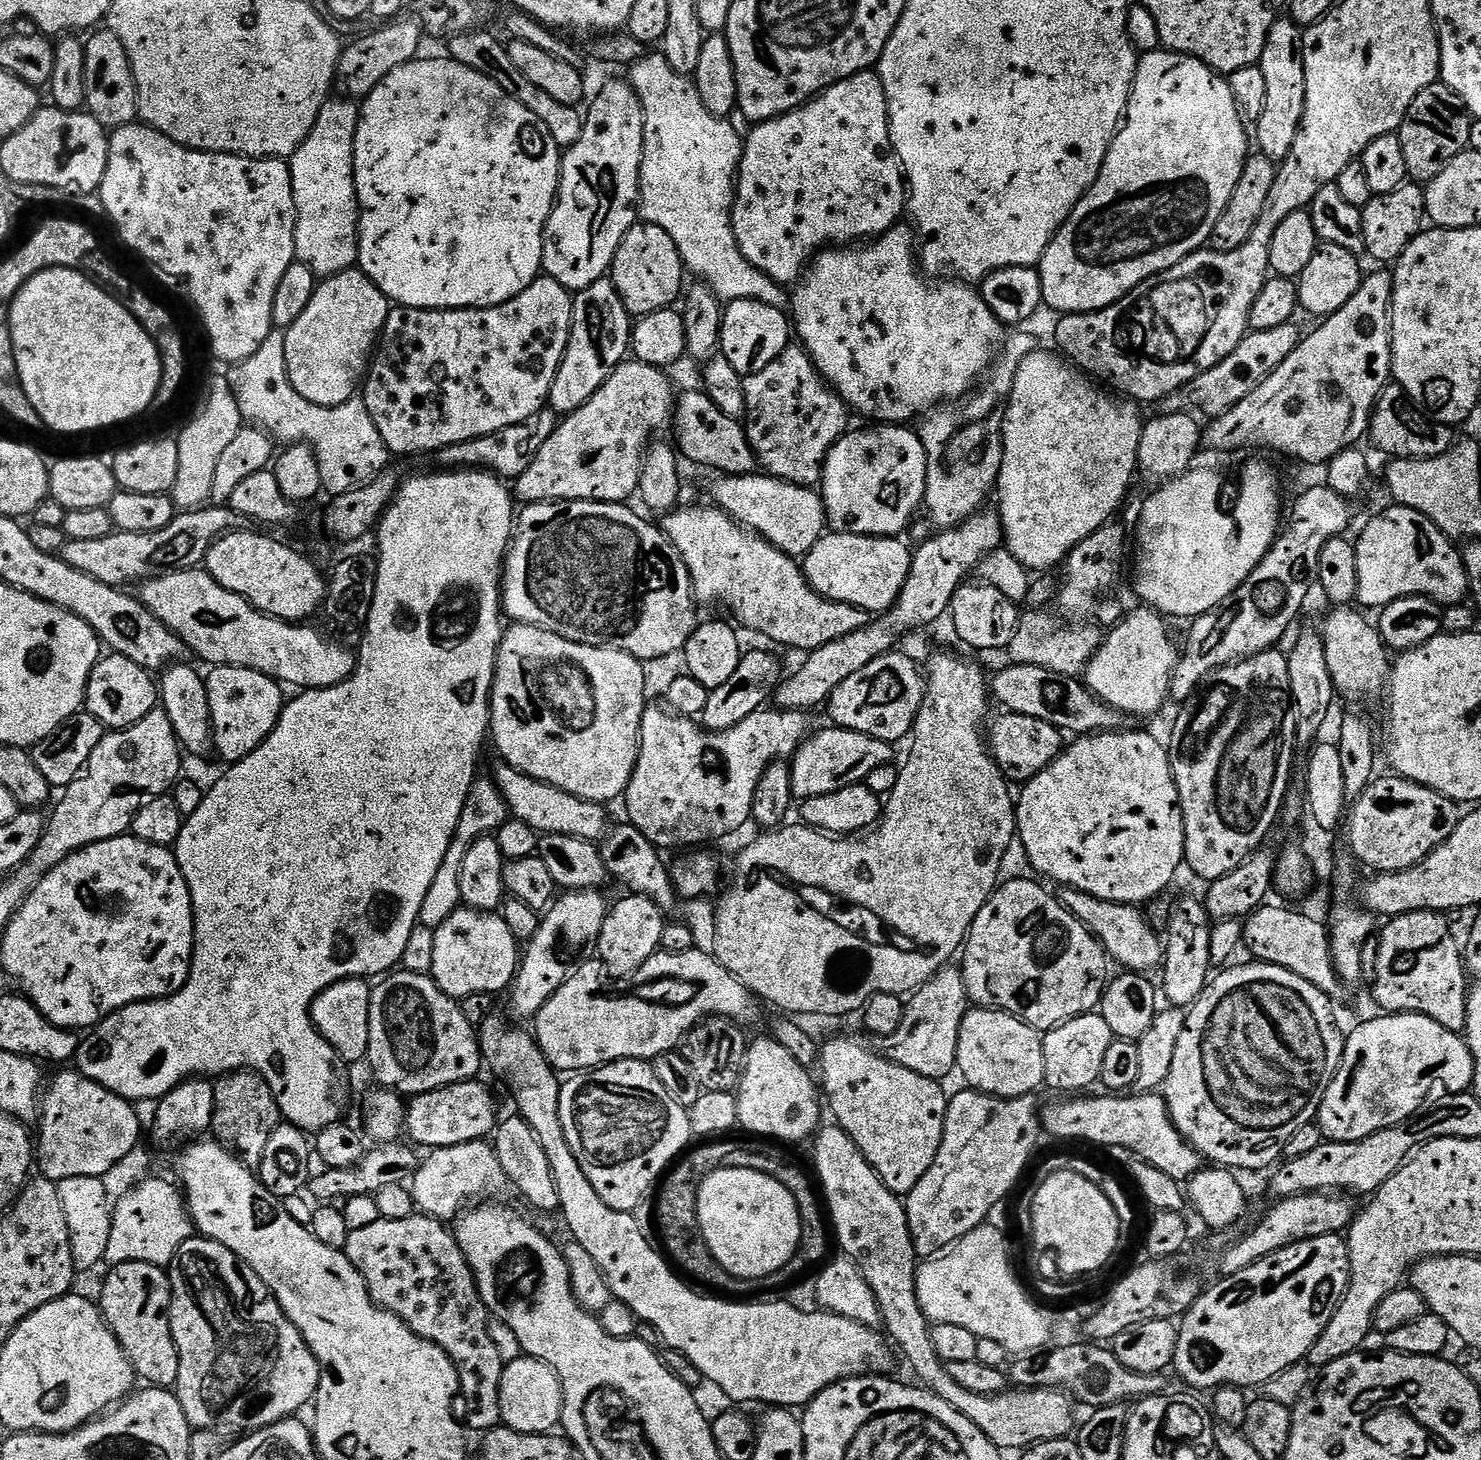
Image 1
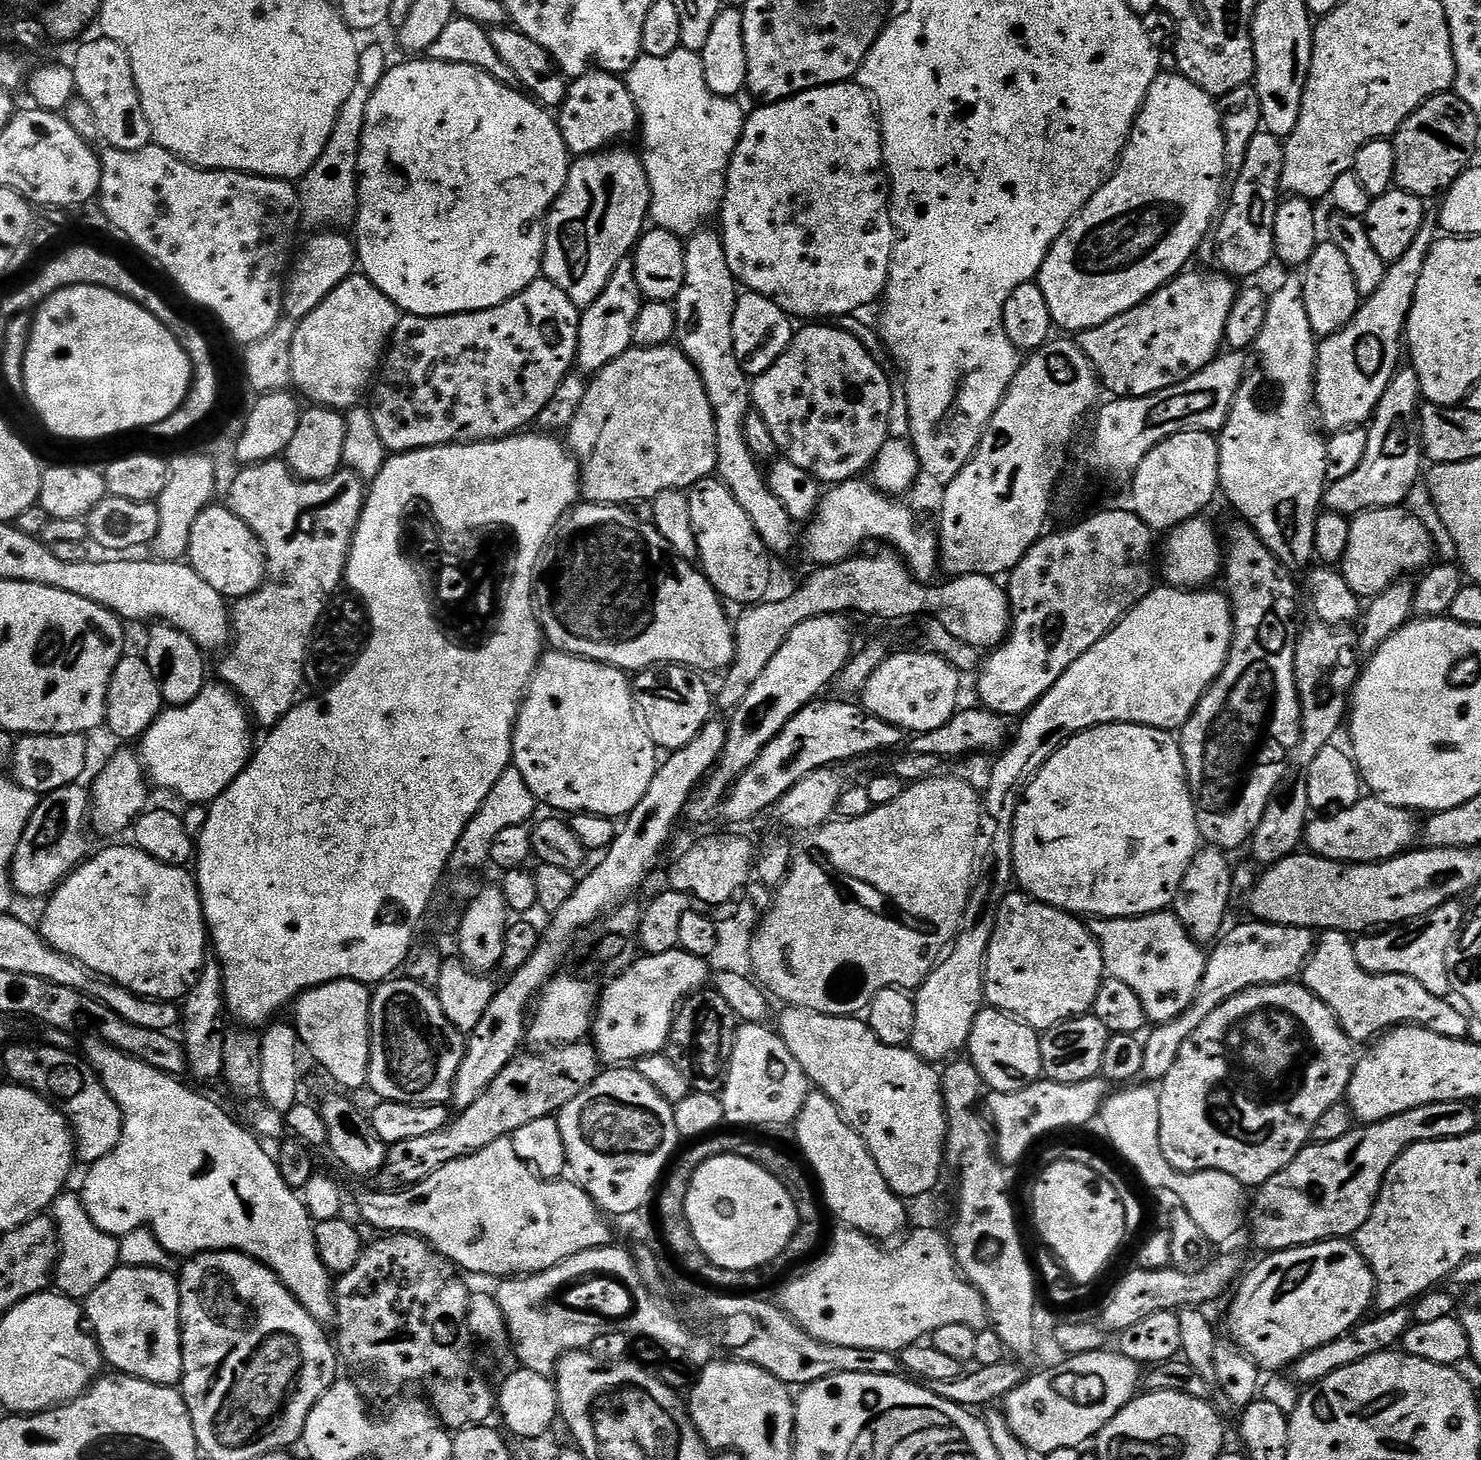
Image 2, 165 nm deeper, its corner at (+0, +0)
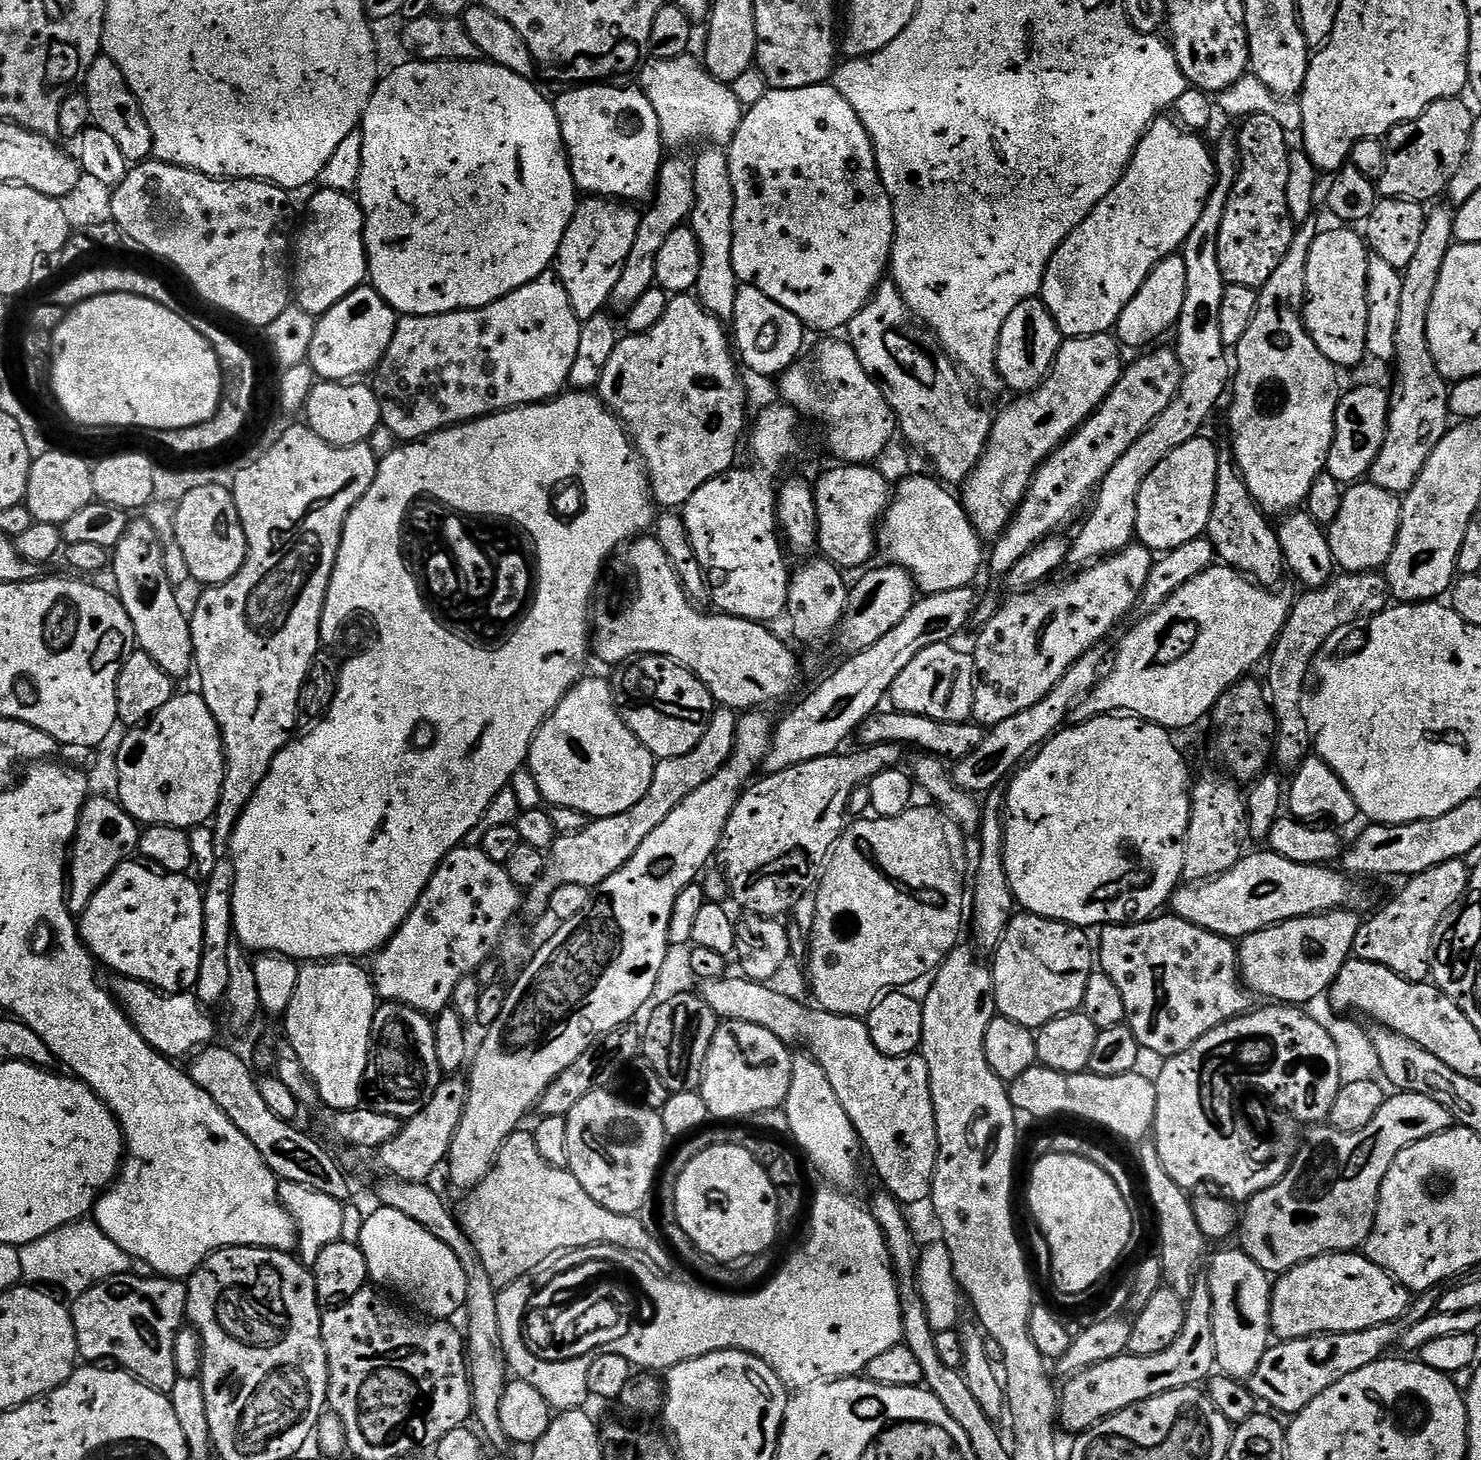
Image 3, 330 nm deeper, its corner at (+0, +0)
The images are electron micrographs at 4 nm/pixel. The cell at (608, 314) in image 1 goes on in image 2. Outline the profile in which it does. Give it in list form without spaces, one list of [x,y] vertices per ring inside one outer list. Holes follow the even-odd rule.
[[[630,258],[618,262],[618,266],[614,266],[614,274],[610,278],[610,282],[606,282],[602,294],[598,294],[598,298],[594,298],[594,302],[589,308],[581,311],[578,346],[576,347],[576,364],[581,373],[601,372],[606,365],[614,362],[633,347],[634,318],[638,318],[641,303],[642,297],[638,290],[638,282],[634,278],[634,262]]]

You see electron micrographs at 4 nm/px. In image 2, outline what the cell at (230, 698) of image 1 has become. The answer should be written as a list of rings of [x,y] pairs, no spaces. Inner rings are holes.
[[[206,686],[192,704],[184,704],[175,710],[161,711],[160,718],[144,731],[142,745],[142,763],[145,773],[153,785],[161,784],[172,792],[177,792],[184,802],[211,802],[217,800],[225,790],[238,778],[241,768],[248,765],[250,744],[248,748],[248,724],[250,716],[239,696],[231,688]]]

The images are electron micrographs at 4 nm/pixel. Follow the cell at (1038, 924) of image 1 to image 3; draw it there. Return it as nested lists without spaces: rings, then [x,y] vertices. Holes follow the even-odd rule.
[[[1026,911],[1013,915],[1004,937],[1000,939],[1000,945],[996,947],[996,961],[990,964],[997,1013],[1035,1030],[1054,1018],[1077,1011],[1094,968],[1094,944],[1088,941],[1088,936],[1085,929],[1075,928],[1073,924],[1064,924],[1060,920],[1047,920]]]

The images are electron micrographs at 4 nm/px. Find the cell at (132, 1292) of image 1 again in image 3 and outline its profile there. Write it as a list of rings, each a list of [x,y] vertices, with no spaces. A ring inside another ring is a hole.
[[[156,1274],[150,1278],[115,1276],[75,1297],[70,1311],[77,1353],[88,1362],[115,1362],[159,1392],[172,1394],[178,1383],[174,1342],[188,1310],[188,1285],[176,1280]]]

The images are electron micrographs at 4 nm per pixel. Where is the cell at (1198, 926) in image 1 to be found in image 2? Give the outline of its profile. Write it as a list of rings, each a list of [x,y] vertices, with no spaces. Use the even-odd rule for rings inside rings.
[[[1211,846],[1201,847],[1190,862],[1172,900],[1171,911],[1192,935],[1192,939],[1201,946],[1211,945],[1225,931],[1224,919],[1228,916],[1228,903],[1234,899],[1232,890],[1234,864],[1224,856],[1227,855],[1221,849]]]

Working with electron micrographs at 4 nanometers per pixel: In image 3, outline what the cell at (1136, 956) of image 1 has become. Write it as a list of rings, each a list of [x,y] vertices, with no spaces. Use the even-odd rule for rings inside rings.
[[[1171,914],[1130,924],[1106,924],[1099,932],[1099,971],[1105,972],[1114,986],[1118,986],[1126,1002],[1126,1027],[1138,1038],[1145,1053],[1153,1052],[1159,1058],[1182,1054],[1182,1050],[1194,1046],[1198,1038],[1210,1034],[1219,1024],[1249,1011],[1250,993],[1240,978],[1238,948],[1229,937],[1208,932]]]

